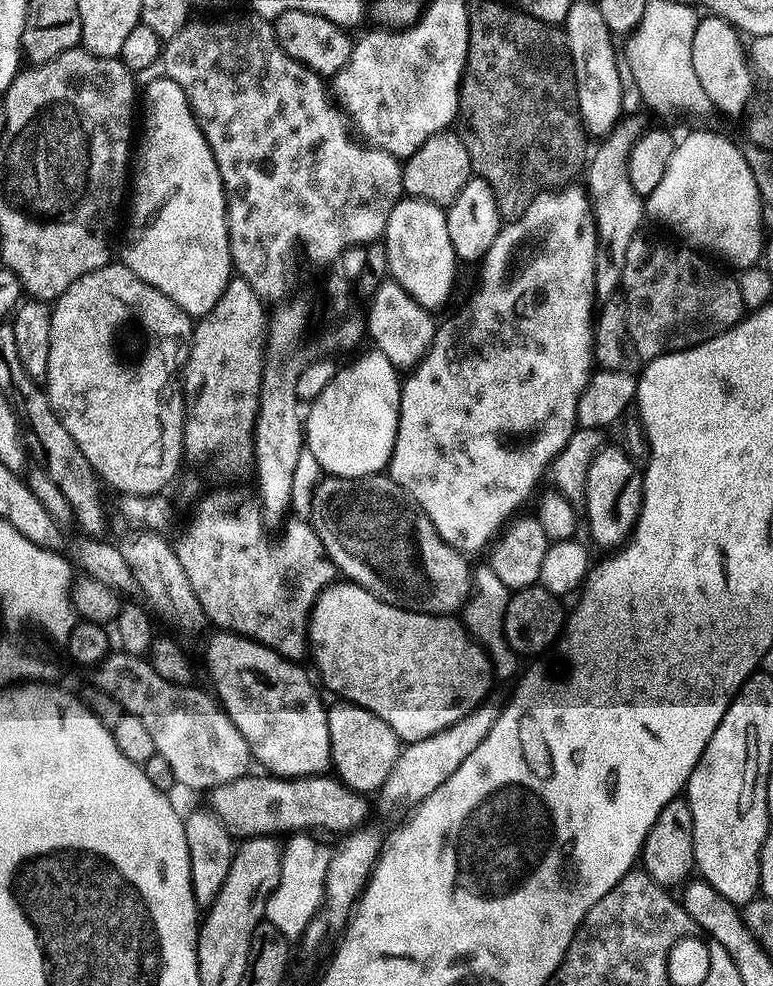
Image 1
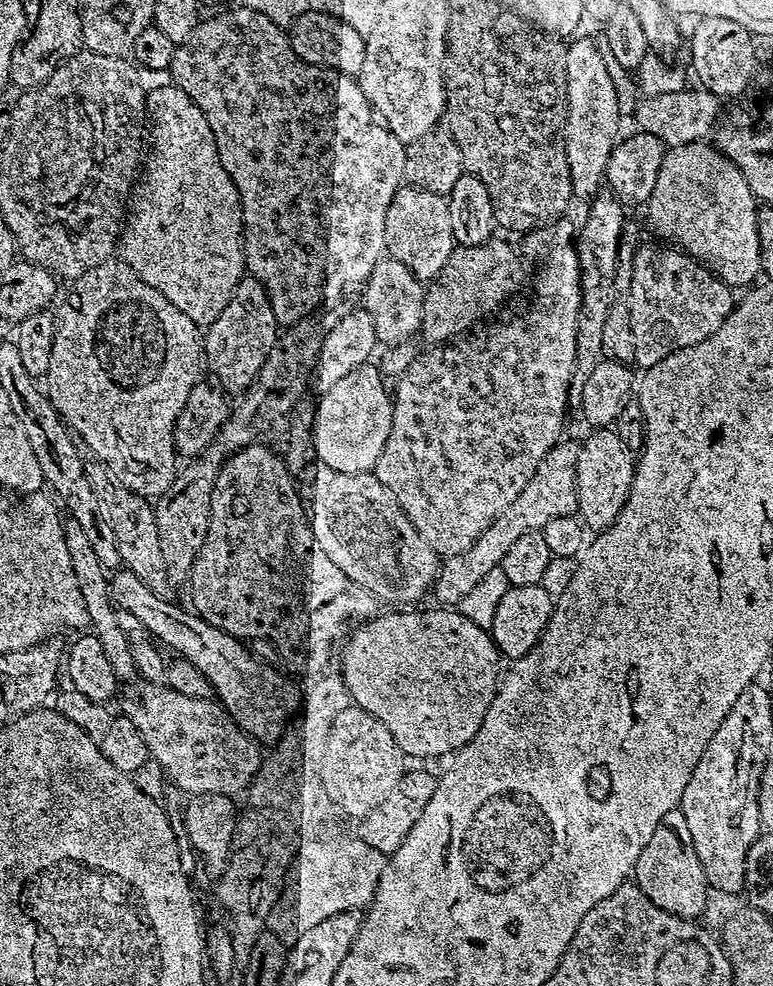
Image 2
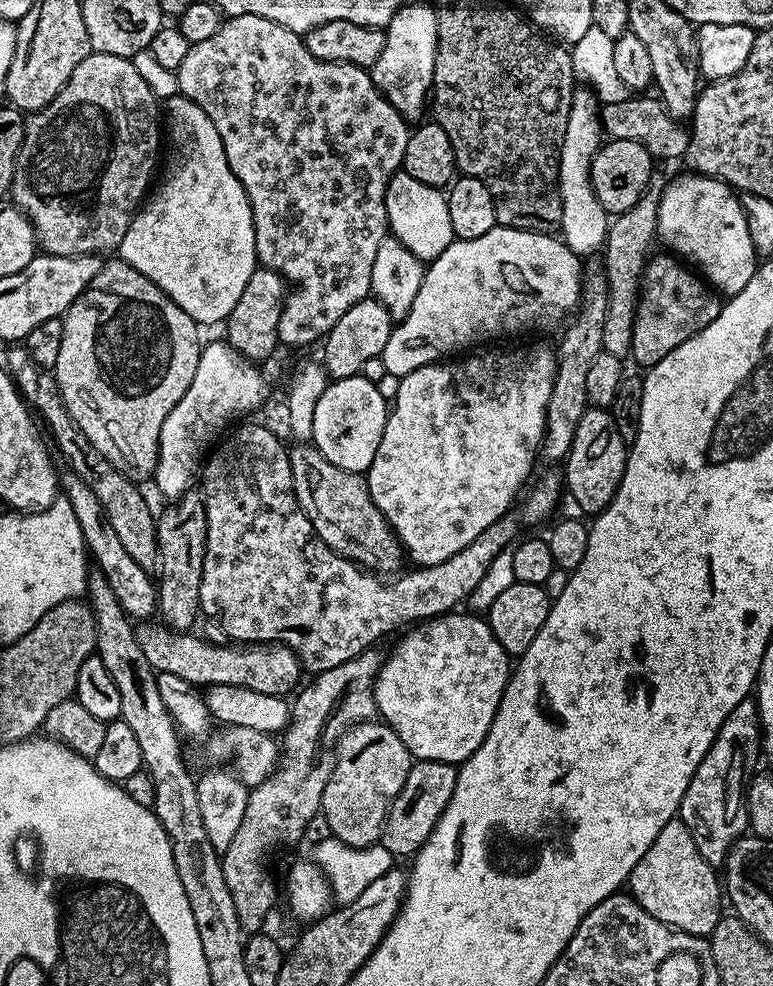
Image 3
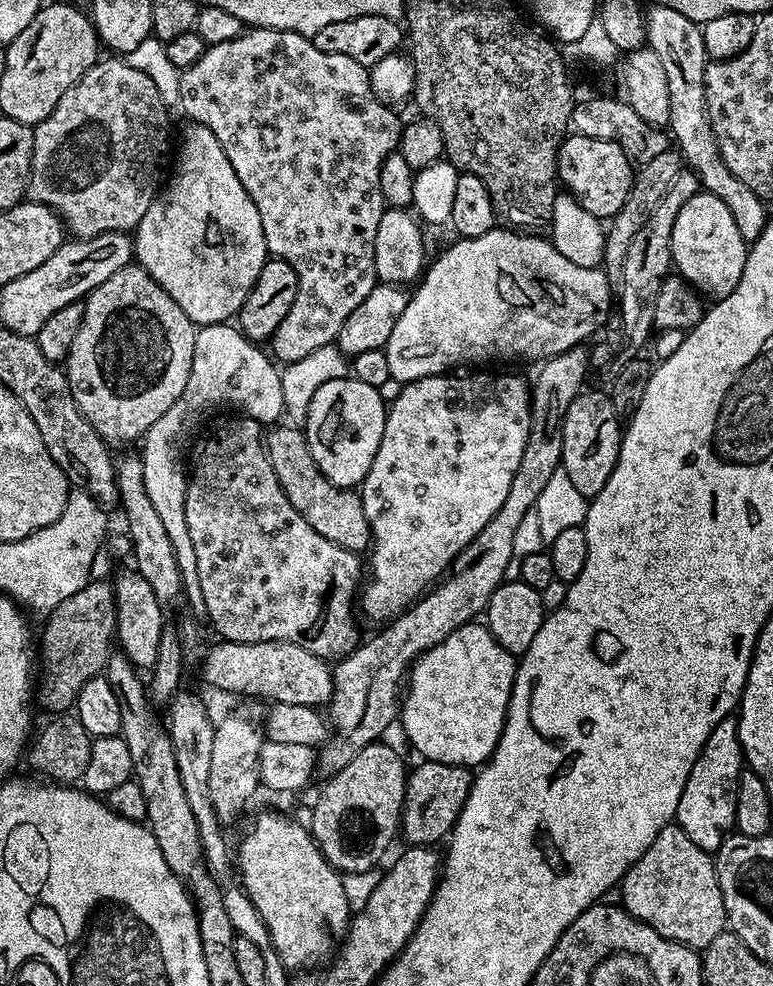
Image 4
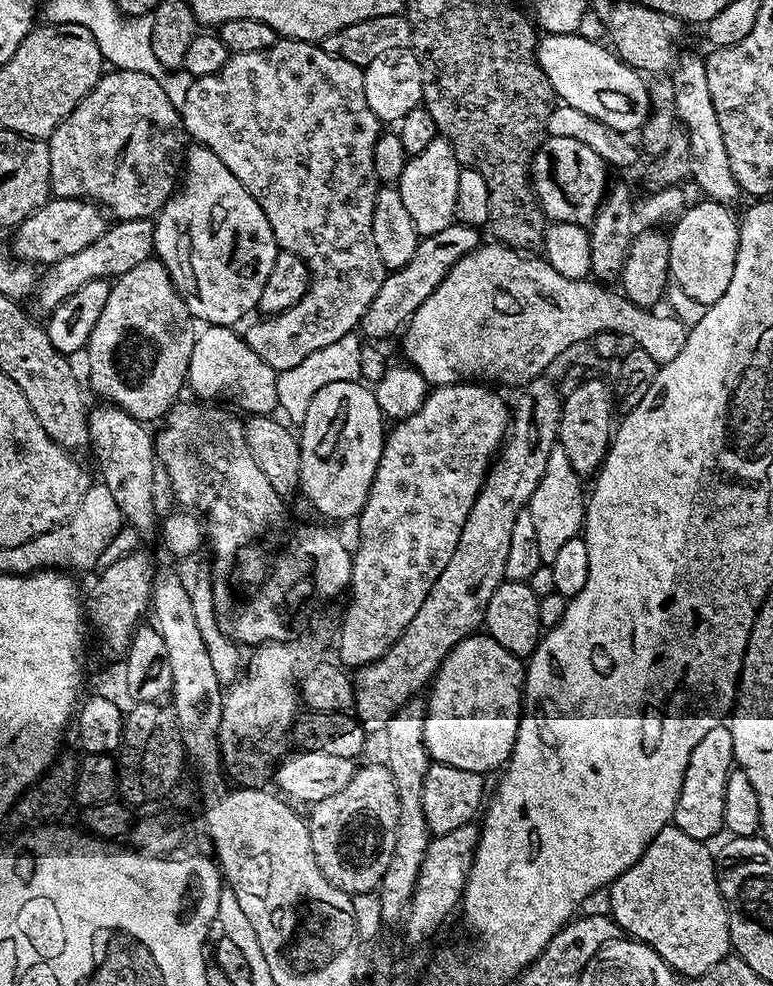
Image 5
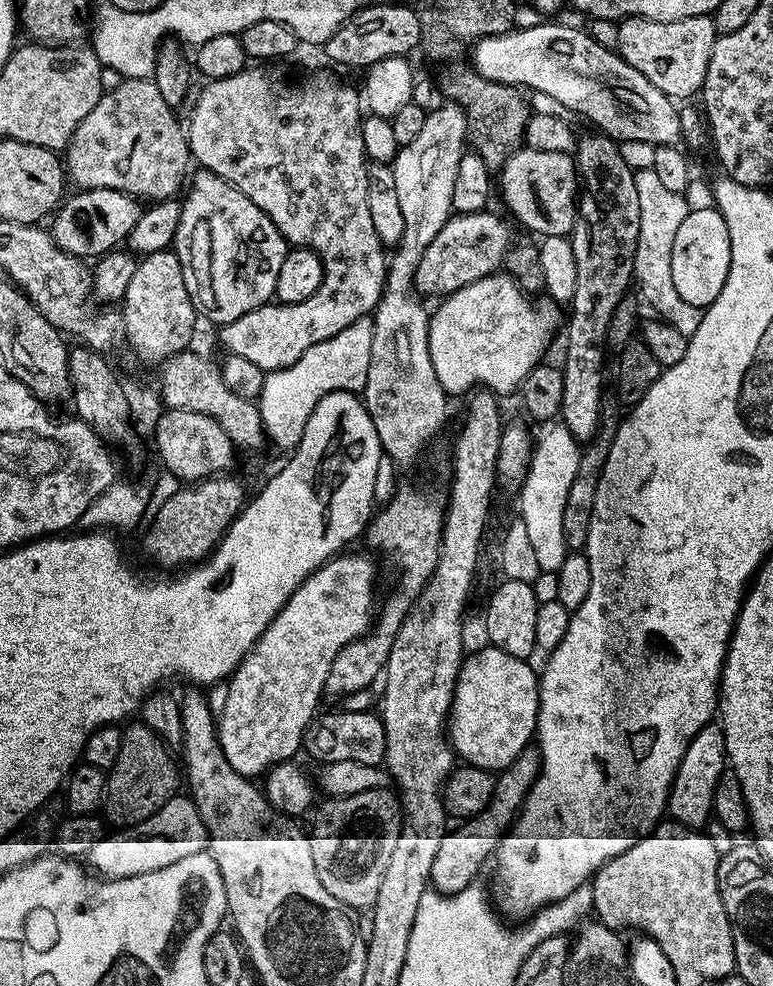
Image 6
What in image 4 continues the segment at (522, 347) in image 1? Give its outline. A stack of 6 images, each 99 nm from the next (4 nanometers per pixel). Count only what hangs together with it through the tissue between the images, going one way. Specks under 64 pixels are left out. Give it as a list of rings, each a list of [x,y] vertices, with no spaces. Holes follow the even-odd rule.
[[[472,370],[469,376],[452,376],[456,374],[441,374],[427,376],[421,380],[412,380],[401,387],[400,393],[387,405],[382,430],[382,442],[378,446],[378,454],[374,454],[374,462],[370,462],[370,470],[363,484],[359,485],[360,501],[372,531],[370,553],[372,552],[372,581],[365,583],[362,588],[362,604],[376,620],[388,622],[405,611],[421,594],[427,593],[451,569],[452,563],[460,555],[460,551],[480,533],[502,510],[502,502],[506,502],[506,494],[510,494],[510,482],[514,482],[514,474],[518,474],[518,466],[522,462],[522,454],[526,450],[526,442],[530,438],[532,425],[532,394],[530,384],[520,376],[507,376],[500,372],[495,376],[492,372]]]

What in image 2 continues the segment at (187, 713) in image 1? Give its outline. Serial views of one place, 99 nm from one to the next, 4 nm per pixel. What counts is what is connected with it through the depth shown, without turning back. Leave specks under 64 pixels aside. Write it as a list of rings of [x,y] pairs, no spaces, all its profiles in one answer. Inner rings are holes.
[[[141,683],[136,696],[132,696],[125,702],[122,708],[123,715],[129,716],[142,730],[142,738],[146,738],[148,755],[157,760],[162,770],[167,774],[169,781],[176,784],[188,796],[201,796],[202,794],[223,794],[223,796],[235,797],[236,792],[243,793],[255,780],[262,763],[261,745],[243,731],[225,712],[225,708],[215,699],[202,699],[187,697],[166,683],[151,684]]]

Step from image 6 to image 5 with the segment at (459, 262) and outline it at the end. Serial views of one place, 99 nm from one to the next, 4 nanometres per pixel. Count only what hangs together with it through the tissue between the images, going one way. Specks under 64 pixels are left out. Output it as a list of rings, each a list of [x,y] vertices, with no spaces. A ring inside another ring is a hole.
[[[454,222],[446,226],[446,230],[438,230],[438,234],[430,234],[421,239],[414,250],[414,258],[406,262],[406,266],[389,271],[384,277],[382,286],[378,286],[378,294],[374,294],[374,302],[366,310],[358,325],[359,331],[372,340],[384,340],[401,331],[412,319],[412,315],[422,306],[430,294],[446,278],[446,274],[454,264],[457,264],[467,252],[472,252],[481,243],[481,233],[477,229],[469,228],[466,224]]]

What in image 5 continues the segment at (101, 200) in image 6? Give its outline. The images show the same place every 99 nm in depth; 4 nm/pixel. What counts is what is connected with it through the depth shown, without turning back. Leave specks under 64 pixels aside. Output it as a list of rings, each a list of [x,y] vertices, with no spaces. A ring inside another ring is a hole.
[[[50,198],[42,207],[35,208],[21,224],[15,225],[11,233],[11,251],[21,261],[33,266],[57,264],[62,258],[78,254],[78,250],[86,250],[90,242],[98,242],[98,238],[102,238],[102,234],[110,226],[109,221],[104,221],[103,215],[105,216],[105,213],[101,205],[90,200]]]

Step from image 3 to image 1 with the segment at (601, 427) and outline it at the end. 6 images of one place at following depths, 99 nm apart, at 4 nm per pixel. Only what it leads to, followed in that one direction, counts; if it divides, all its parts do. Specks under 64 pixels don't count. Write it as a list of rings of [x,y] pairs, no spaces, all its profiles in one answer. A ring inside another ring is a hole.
[[[605,446],[590,462],[584,491],[583,515],[588,515],[588,532],[604,550],[615,550],[631,536],[640,518],[640,503],[644,497],[644,482],[637,461],[631,460],[623,447]]]

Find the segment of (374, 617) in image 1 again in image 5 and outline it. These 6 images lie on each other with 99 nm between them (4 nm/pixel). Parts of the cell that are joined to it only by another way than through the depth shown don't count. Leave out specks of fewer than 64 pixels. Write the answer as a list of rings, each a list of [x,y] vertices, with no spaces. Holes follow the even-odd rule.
[[[473,634],[455,644],[430,681],[432,693],[424,714],[429,757],[437,764],[481,774],[503,769],[518,734],[525,671],[525,661],[510,654],[493,636]]]

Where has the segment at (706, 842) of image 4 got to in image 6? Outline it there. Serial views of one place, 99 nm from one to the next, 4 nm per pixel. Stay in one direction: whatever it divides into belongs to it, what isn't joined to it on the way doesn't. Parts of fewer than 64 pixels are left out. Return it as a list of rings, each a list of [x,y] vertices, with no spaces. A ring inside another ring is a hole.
[[[719,723],[707,724],[686,746],[686,754],[676,771],[672,787],[668,789],[667,815],[673,816],[677,825],[688,830],[700,830],[707,820],[713,819],[712,803],[718,778],[726,771],[726,753],[724,751],[724,730]]]

